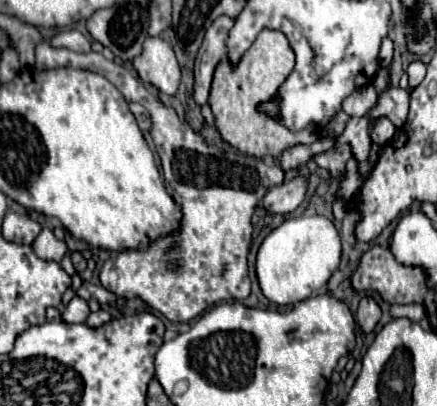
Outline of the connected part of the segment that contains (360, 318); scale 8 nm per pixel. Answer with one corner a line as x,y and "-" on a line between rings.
364,297
358,305
358,311
356,311
356,323
358,323
358,329
362,335
368,335
374,331
376,323
380,321
380,307
374,299
370,297

